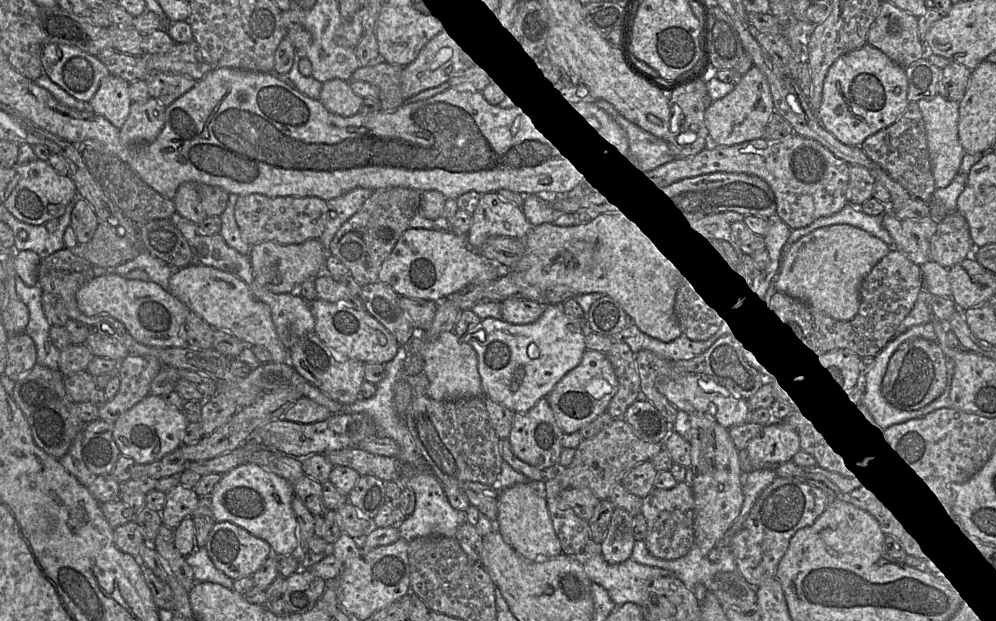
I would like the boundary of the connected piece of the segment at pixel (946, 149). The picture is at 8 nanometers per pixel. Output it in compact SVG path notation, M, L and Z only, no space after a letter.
M937 94L929 100L917 102L925 124L931 173L937 188L945 188L958 174L965 151L959 142L959 102L949 101Z

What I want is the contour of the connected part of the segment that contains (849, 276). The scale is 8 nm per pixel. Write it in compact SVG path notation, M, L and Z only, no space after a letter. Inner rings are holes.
M838 224L822 227L791 245L773 278L772 293L784 293L808 304L817 312L847 322L859 309L863 279L891 247L857 227Z

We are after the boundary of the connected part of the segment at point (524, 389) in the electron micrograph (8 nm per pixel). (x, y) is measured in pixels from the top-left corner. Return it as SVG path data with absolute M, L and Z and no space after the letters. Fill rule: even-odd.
M561 304L547 305L542 316L529 324L511 324L492 317L483 319L468 342L477 353L483 393L514 412L529 411L541 398L547 398L564 375L580 364L587 349L585 337L592 332L588 317L584 317L581 328L578 320L564 313ZM479 329L486 332L483 343L474 337Z

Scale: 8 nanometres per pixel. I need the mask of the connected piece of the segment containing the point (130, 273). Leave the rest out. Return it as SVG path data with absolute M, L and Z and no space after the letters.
M140 251L134 259L110 269L112 273L130 280L152 281L167 291L170 290L169 279L174 270L173 267L154 257L148 251Z

